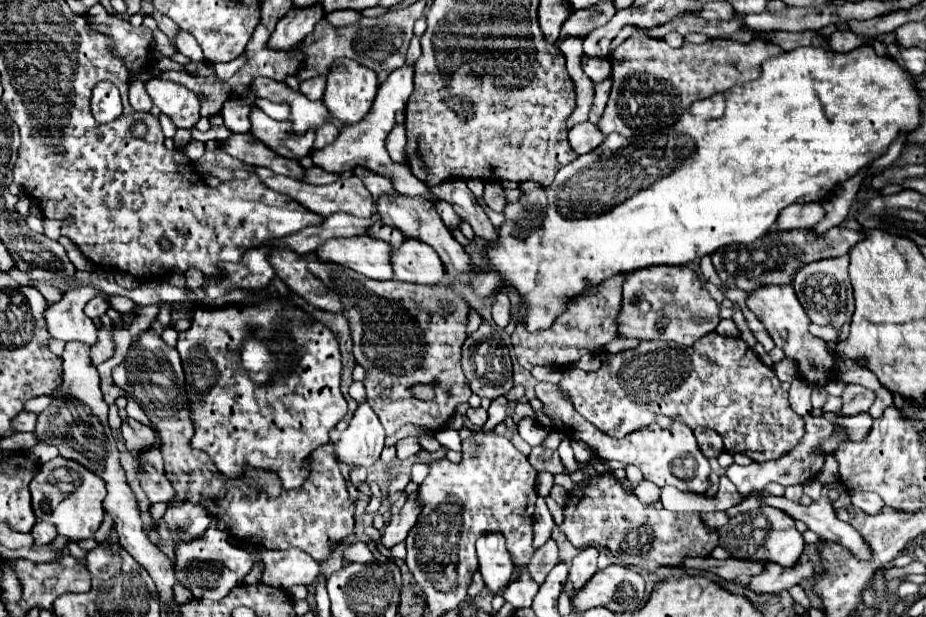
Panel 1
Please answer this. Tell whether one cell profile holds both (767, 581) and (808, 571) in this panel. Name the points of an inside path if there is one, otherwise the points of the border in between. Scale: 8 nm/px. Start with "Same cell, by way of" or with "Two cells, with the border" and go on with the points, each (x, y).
Same cell, by way of (768, 582)

